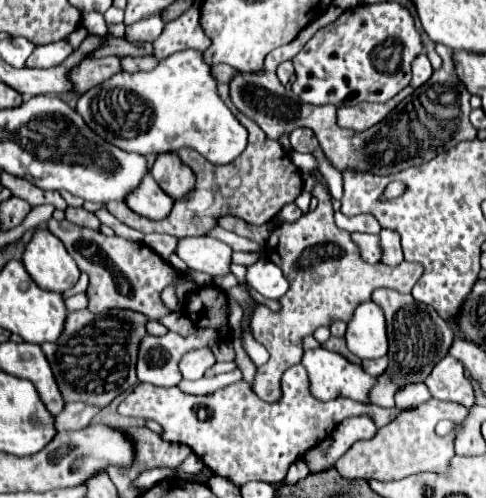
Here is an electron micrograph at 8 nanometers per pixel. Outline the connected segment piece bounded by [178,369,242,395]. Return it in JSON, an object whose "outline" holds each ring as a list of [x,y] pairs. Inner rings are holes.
{"outline":[[[236,369],[236,371],[230,371],[230,373],[216,375],[216,377],[202,377],[202,379],[196,379],[196,381],[180,381],[178,389],[184,391],[184,393],[192,393],[192,395],[204,395],[204,393],[212,393],[212,391],[224,387],[224,385],[236,383],[240,379],[242,379],[242,373],[240,373],[240,369]]]}

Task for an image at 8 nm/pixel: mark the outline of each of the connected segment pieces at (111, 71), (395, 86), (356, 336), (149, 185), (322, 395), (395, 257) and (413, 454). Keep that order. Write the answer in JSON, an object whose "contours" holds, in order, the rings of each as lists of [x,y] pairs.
{"contours":[[[[114,55],[102,57],[102,59],[90,57],[90,59],[82,61],[80,67],[76,67],[76,69],[72,71],[72,75],[70,75],[72,85],[74,85],[72,91],[76,91],[76,93],[86,93],[88,89],[100,85],[102,81],[110,79],[112,75],[116,75],[116,73],[120,73],[120,71],[122,71],[122,67],[120,67],[120,57],[114,57]]],[[[384,1],[376,5],[356,5],[346,9],[334,23],[322,27],[314,33],[314,37],[302,47],[302,51],[292,59],[296,81],[292,83],[292,91],[304,101],[312,105],[326,105],[332,103],[340,105],[356,105],[362,101],[376,101],[386,103],[390,101],[400,89],[408,87],[412,79],[410,65],[422,53],[422,39],[414,27],[414,19],[396,1]]],[[[364,301],[348,321],[346,329],[348,349],[360,359],[376,359],[388,353],[384,313],[374,301]]],[[[144,175],[140,187],[136,187],[136,191],[130,191],[124,203],[142,217],[164,219],[170,213],[174,201],[160,189],[160,185],[152,179],[152,175]]],[[[324,347],[304,351],[302,365],[310,377],[310,391],[320,401],[330,397],[368,397],[376,377],[368,375],[362,365],[350,363],[340,353]]],[[[380,231],[380,247],[382,247],[382,257],[380,261],[384,265],[400,265],[402,259],[402,249],[400,249],[400,237],[392,231]]],[[[428,399],[426,403],[418,405],[416,409],[402,411],[392,423],[378,429],[378,435],[370,441],[354,443],[336,463],[336,471],[348,479],[376,479],[376,481],[398,481],[414,473],[442,473],[448,475],[450,459],[454,453],[454,439],[456,435],[450,433],[446,437],[438,437],[434,427],[438,421],[448,419],[456,425],[462,425],[470,411],[464,405],[448,403],[440,399]]]]}

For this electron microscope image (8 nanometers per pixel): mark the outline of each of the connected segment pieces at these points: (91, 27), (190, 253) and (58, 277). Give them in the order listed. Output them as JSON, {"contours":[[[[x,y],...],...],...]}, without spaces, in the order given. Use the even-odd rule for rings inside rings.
{"contours":[[[[84,13],[82,15],[82,25],[94,35],[106,35],[106,31],[108,31],[106,21],[100,13]]],[[[214,237],[178,239],[176,255],[194,271],[202,271],[212,277],[230,273],[228,265],[230,265],[232,249]]],[[[48,229],[34,231],[24,249],[22,263],[38,287],[44,287],[46,291],[62,293],[74,287],[80,277],[76,261],[68,255],[60,239]]]]}

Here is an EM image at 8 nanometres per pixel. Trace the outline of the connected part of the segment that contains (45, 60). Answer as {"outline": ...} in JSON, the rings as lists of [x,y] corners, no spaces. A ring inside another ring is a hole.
{"outline":[[[66,39],[56,41],[56,43],[48,43],[48,45],[38,45],[36,51],[32,51],[32,55],[28,57],[26,67],[40,67],[40,69],[56,67],[56,65],[60,65],[70,53],[72,53],[72,45],[70,45]]]}

